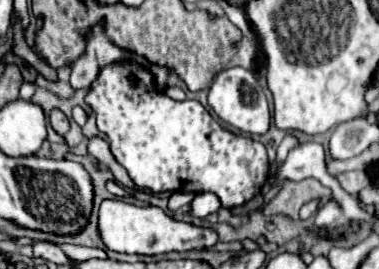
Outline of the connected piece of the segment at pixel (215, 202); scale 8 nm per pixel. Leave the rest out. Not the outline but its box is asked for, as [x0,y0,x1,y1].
[191,192,221,218]

